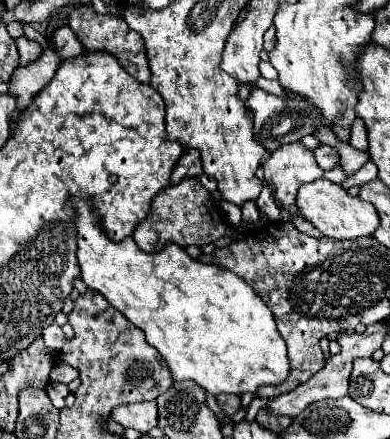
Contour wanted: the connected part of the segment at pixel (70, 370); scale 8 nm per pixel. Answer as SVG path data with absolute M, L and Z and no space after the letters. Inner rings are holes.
M64 362L55 364L50 373L51 382L60 382L66 385L78 377L79 371Z

